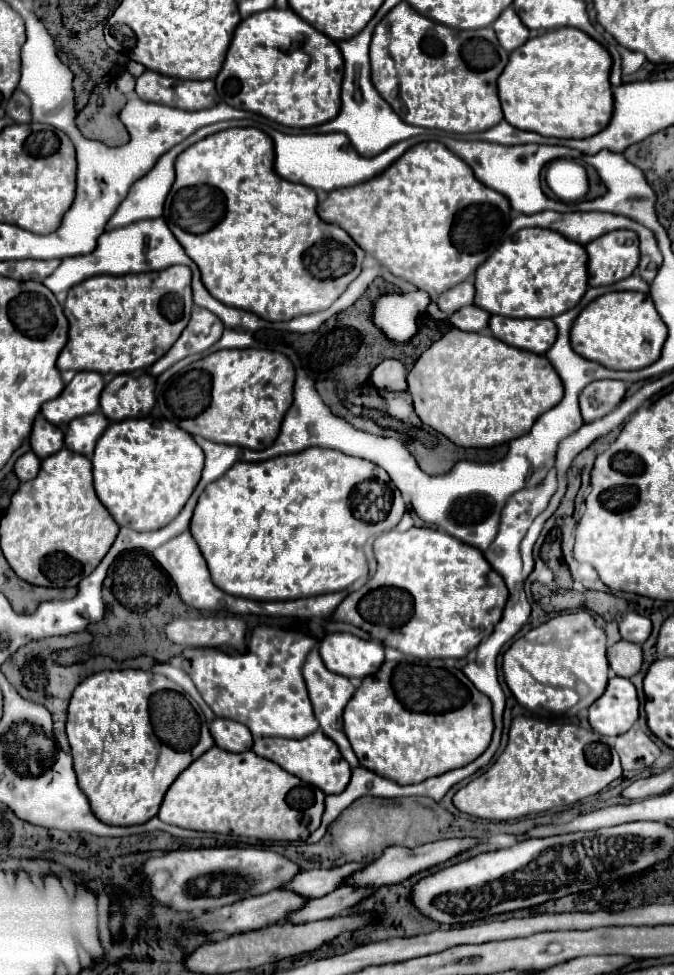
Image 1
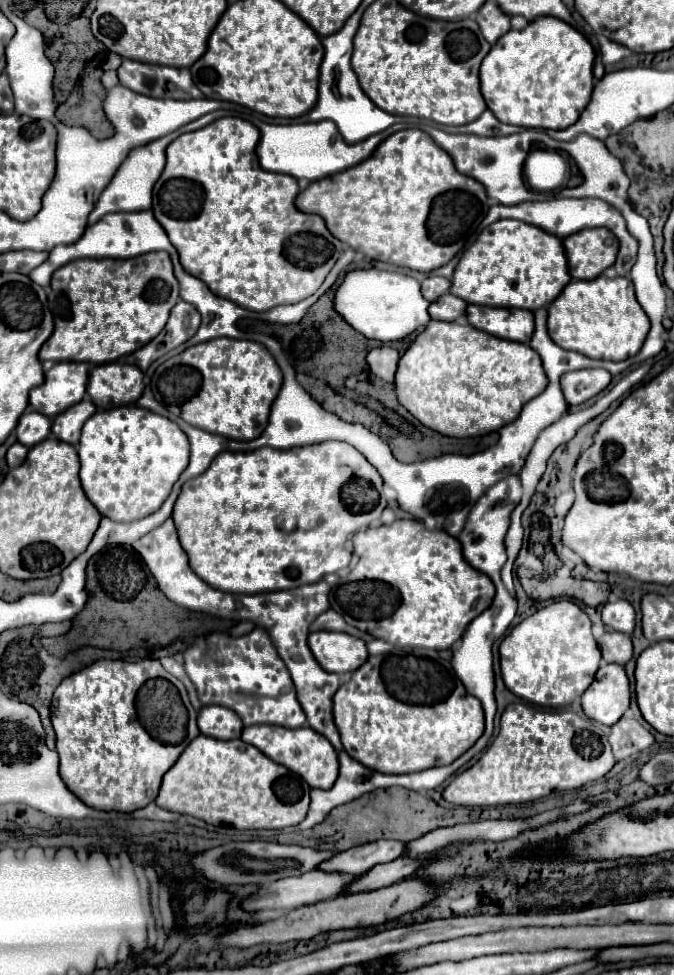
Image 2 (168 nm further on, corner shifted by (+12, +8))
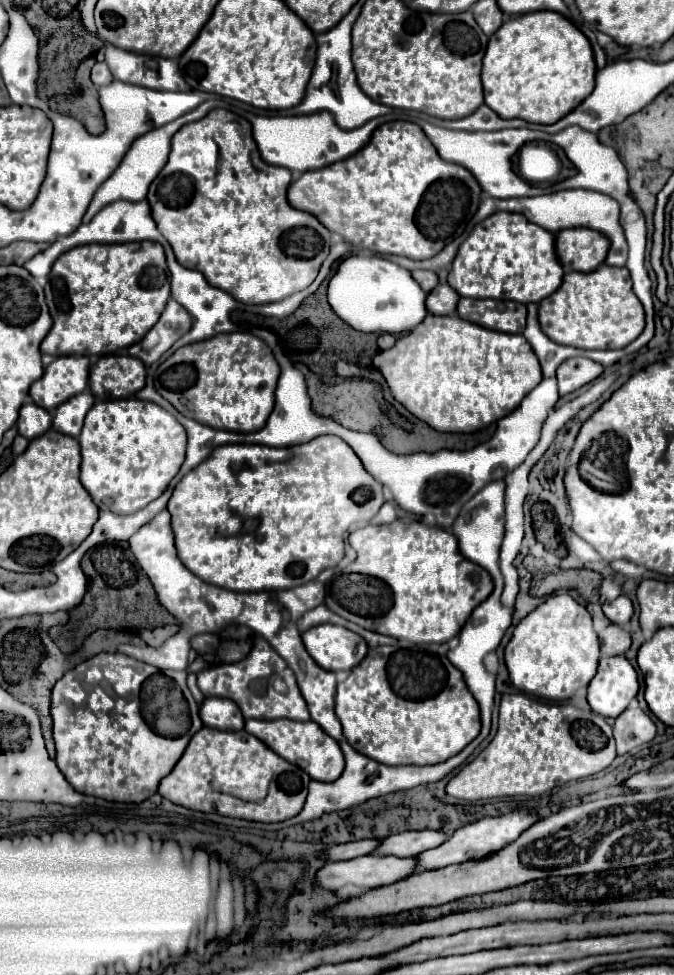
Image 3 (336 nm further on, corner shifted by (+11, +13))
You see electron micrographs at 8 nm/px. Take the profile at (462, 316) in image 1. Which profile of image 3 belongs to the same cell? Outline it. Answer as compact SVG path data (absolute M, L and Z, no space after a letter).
M438 284L430 292L430 298L426 298L426 308L430 314L448 316L448 314L456 312L458 300L460 300L460 296L448 284Z

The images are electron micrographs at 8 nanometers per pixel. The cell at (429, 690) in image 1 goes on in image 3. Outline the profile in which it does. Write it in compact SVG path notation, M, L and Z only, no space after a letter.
M378 646L370 650L368 656L352 668L350 676L337 685L335 714L344 728L348 744L360 754L388 766L438 764L452 758L480 732L478 702L466 688L462 672L452 666L446 656L436 656L424 650L398 650L396 654L392 652L394 646Z

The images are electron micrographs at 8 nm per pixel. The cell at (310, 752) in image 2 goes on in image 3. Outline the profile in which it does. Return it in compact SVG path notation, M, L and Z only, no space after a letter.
M246 720L244 730L248 734L254 734L258 740L262 740L270 750L274 750L278 756L286 758L286 762L292 762L294 766L302 768L312 780L318 782L334 782L342 770L344 770L344 756L334 738L330 738L322 728L308 720L308 722L294 722L294 720Z

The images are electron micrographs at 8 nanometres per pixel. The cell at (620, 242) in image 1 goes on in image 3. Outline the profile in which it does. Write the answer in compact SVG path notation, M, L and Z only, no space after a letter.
M566 228L556 234L556 254L566 272L594 272L608 250L610 240L592 228Z

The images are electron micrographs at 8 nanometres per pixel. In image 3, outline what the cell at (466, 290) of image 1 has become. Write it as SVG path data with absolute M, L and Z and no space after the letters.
M414 270L412 276L414 276L414 280L420 284L420 288L422 288L424 292L434 290L434 286L438 284L438 274L434 274L434 272L430 272L430 270Z

